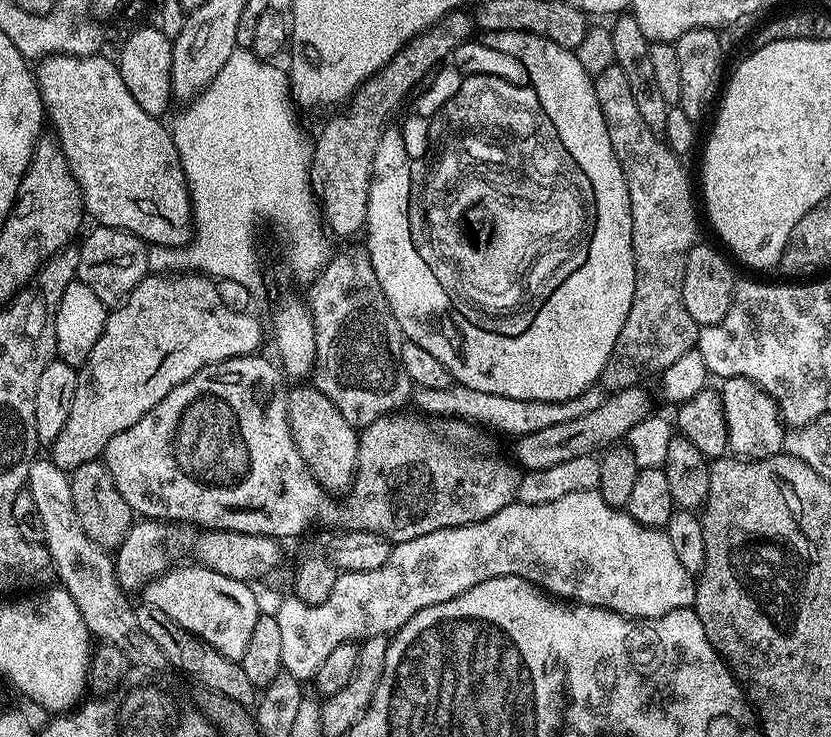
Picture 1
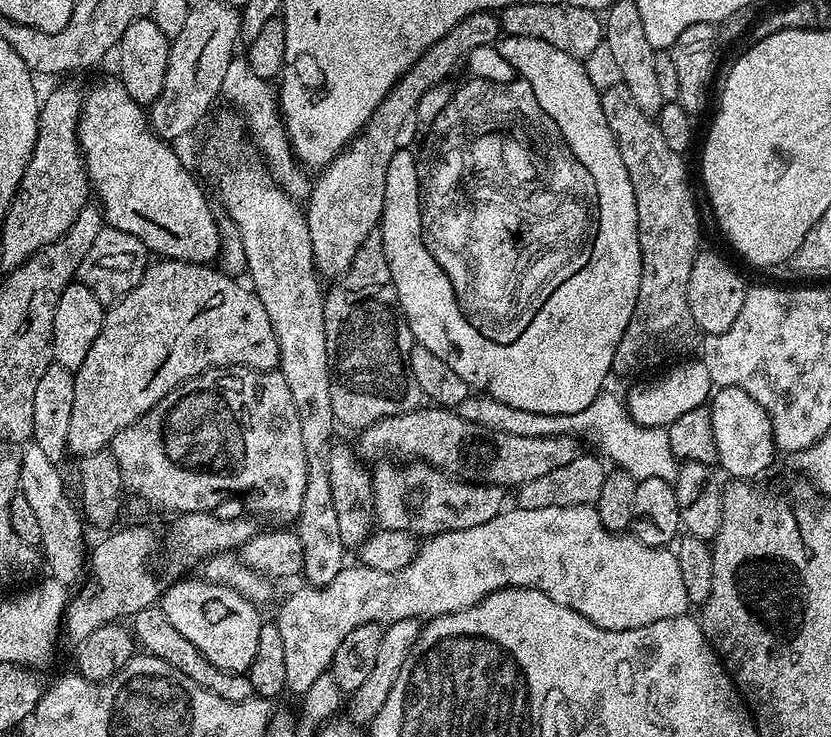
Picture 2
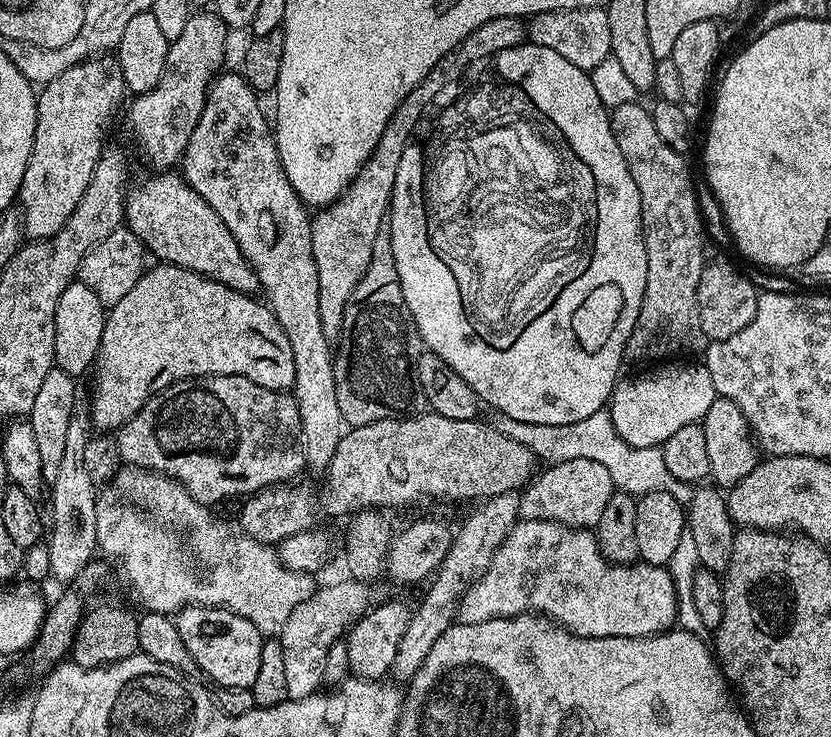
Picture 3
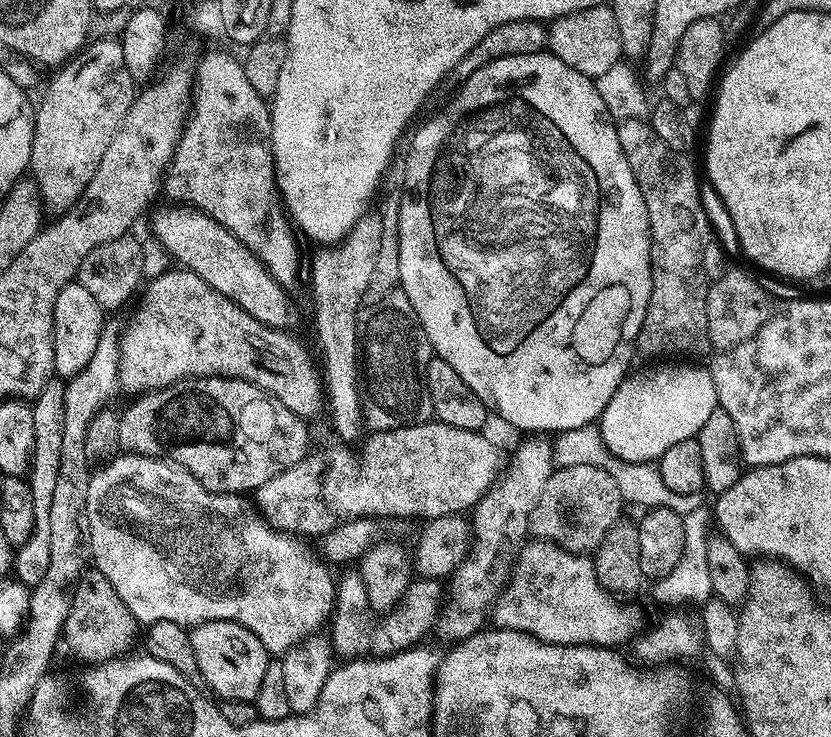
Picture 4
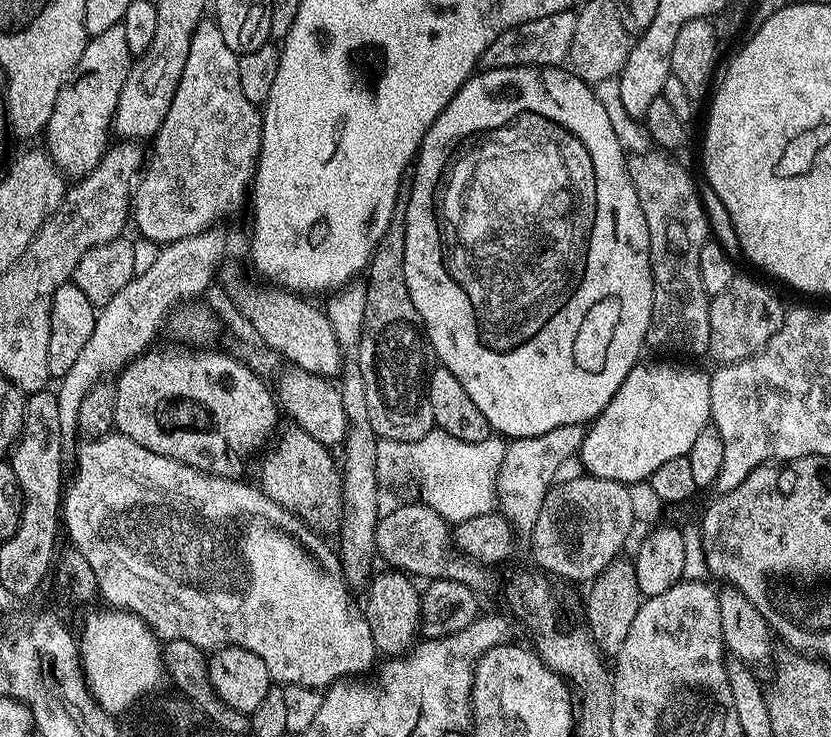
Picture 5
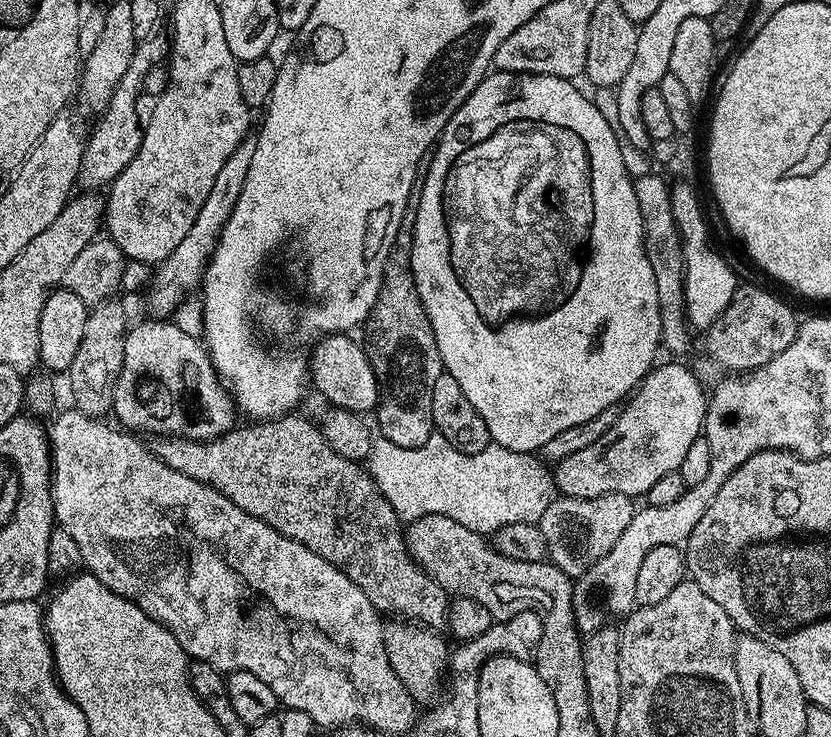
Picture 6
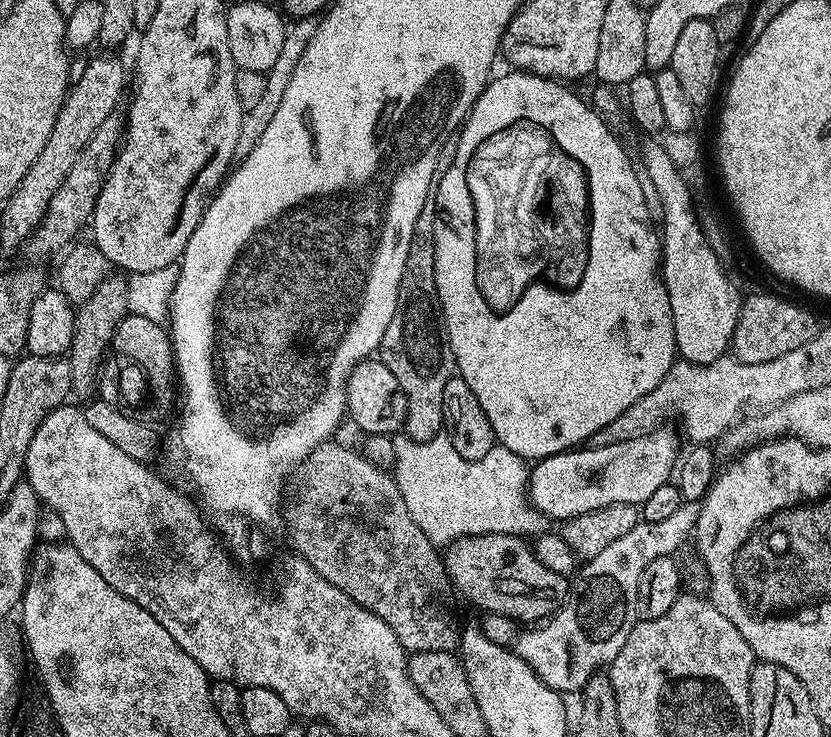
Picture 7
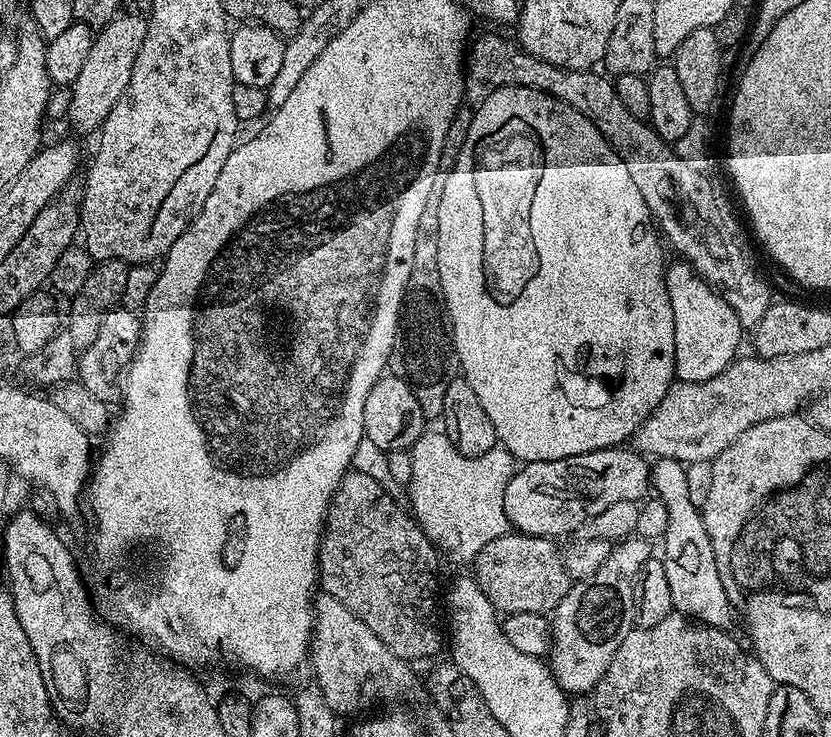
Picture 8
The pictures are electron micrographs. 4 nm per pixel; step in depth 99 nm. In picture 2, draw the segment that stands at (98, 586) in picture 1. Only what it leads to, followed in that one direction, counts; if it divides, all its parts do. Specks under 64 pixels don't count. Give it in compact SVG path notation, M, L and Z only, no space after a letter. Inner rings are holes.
M25 444L20 457L22 466L18 492L26 498L26 502L30 502L30 507L42 526L39 547L46 557L46 568L48 564L49 570L52 571L49 573L55 579L71 582L84 568L84 530L80 526L81 513L77 505L76 508L72 505L72 500L64 489L64 480L59 472L61 469L54 462L50 462L50 458L46 458L45 452L37 444Z

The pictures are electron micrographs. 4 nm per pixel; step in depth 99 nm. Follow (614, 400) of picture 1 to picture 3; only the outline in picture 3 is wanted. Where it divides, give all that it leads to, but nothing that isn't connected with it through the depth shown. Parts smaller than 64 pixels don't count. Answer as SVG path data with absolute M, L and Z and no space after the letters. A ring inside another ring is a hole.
M428 410L423 414L349 427L338 442L338 450L334 450L334 458L323 477L324 489L320 492L320 500L325 510L332 516L340 516L343 512L355 514L366 508L389 510L400 508L403 504L416 504L427 496L433 496L436 500L483 502L490 496L523 489L537 475L538 457L522 442L508 437L497 427L487 424L487 428L480 423L479 419L442 418Z

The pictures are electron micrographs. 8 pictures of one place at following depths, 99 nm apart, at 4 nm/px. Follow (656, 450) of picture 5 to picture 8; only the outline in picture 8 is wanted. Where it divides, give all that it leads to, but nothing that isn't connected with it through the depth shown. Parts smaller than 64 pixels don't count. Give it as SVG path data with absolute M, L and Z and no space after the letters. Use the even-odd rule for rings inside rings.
M628 446L603 448L586 454L574 454L561 460L529 460L517 467L510 478L504 495L504 509L508 523L517 533L525 536L561 538L575 528L587 525L602 510L614 506L614 502L639 501L640 495L650 488L650 464L641 453Z

